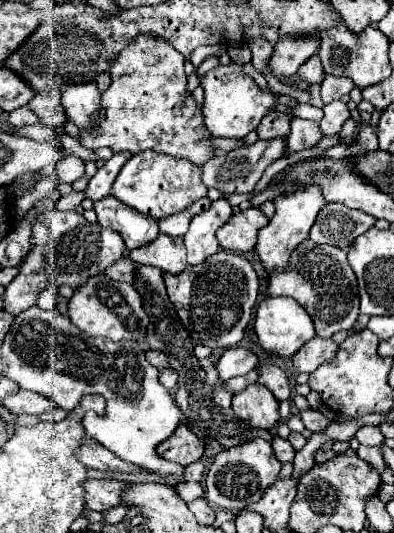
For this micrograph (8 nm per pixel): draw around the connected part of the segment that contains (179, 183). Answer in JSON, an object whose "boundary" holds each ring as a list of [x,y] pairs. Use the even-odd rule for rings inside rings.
{"boundary":[[[141,152],[131,156],[121,168],[117,180],[113,182],[111,194],[137,212],[149,214],[153,218],[165,218],[185,210],[191,202],[203,198],[207,188],[201,180],[199,166],[189,164],[189,160],[173,160],[173,156],[159,152]]]}

